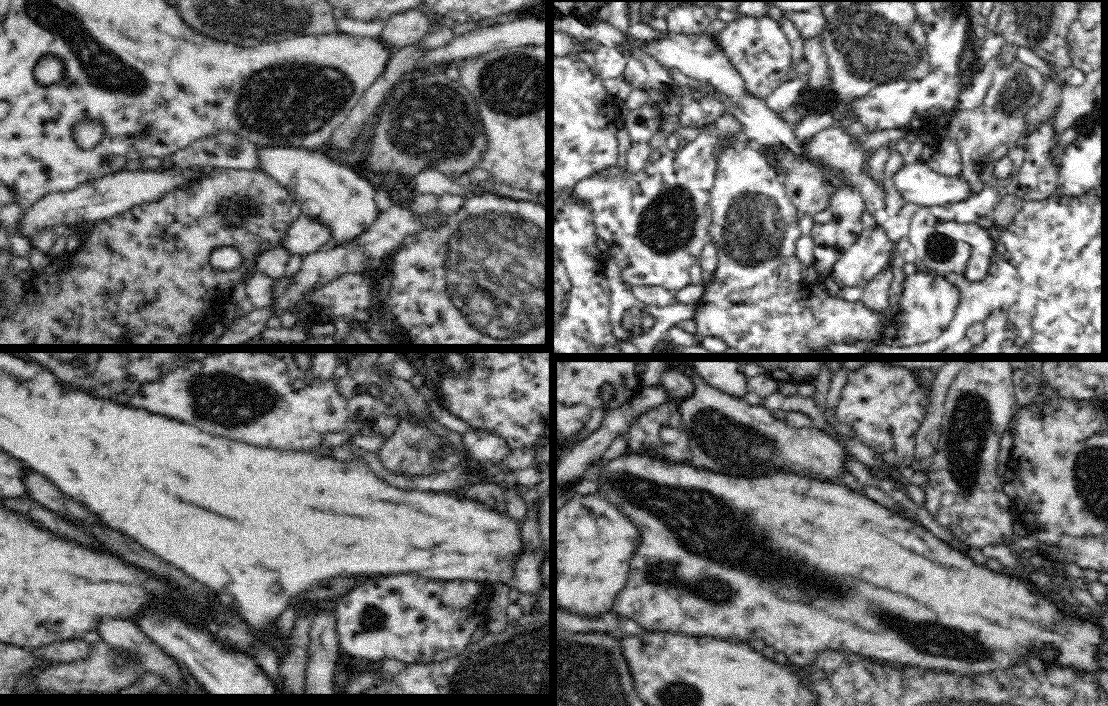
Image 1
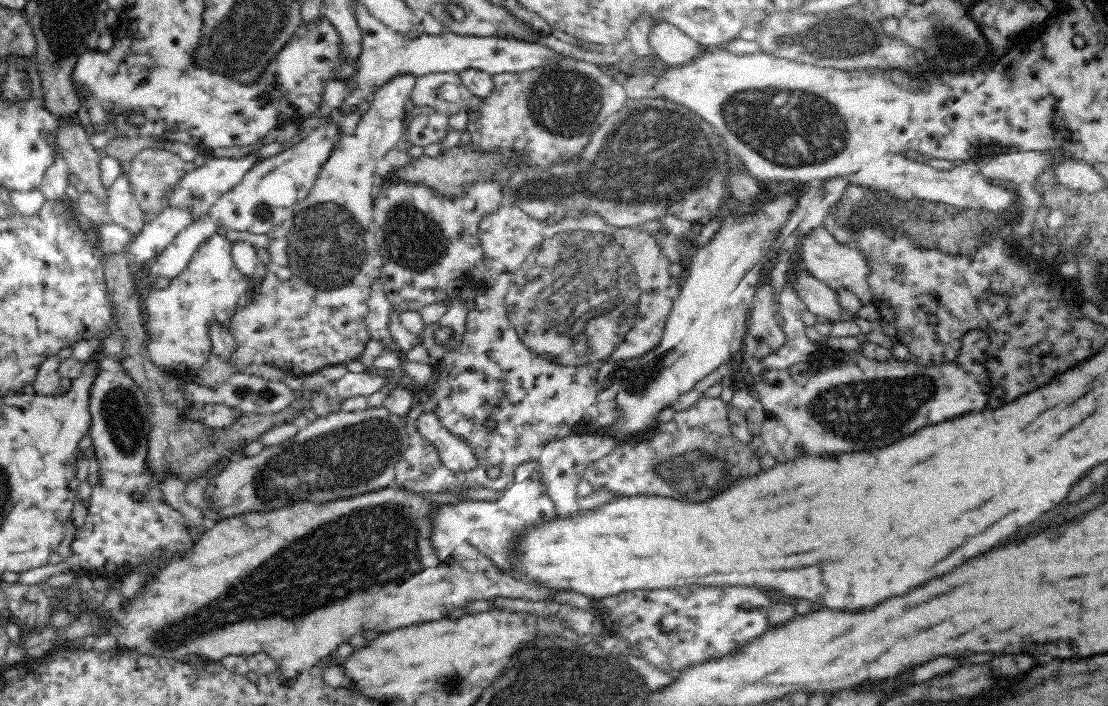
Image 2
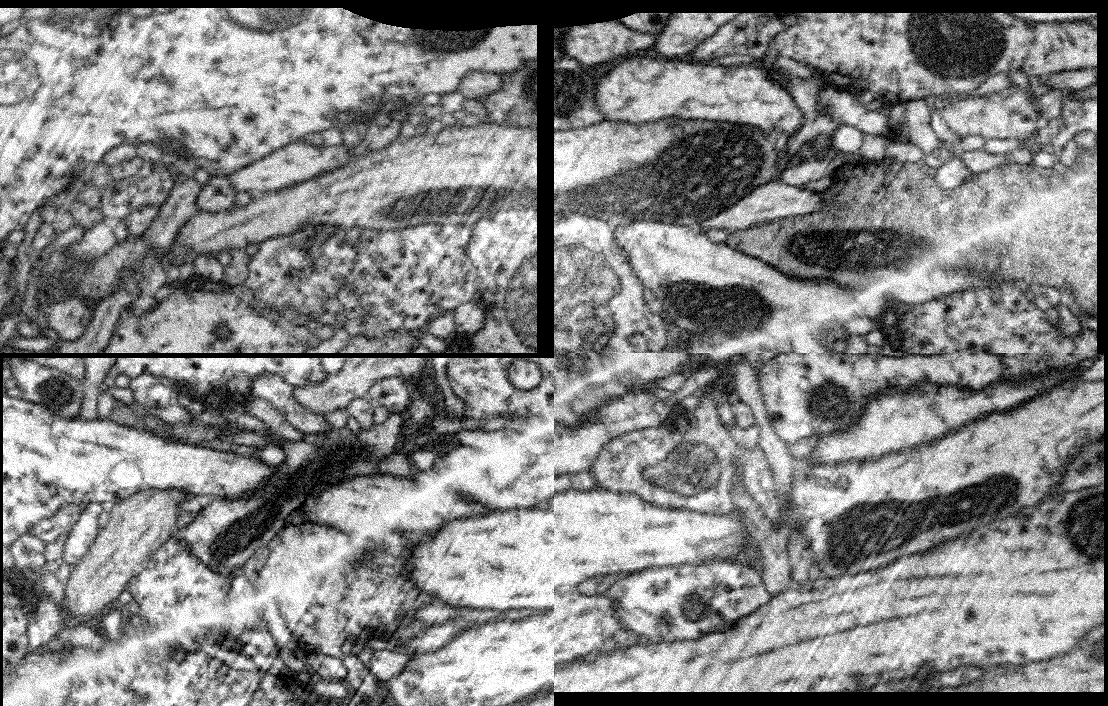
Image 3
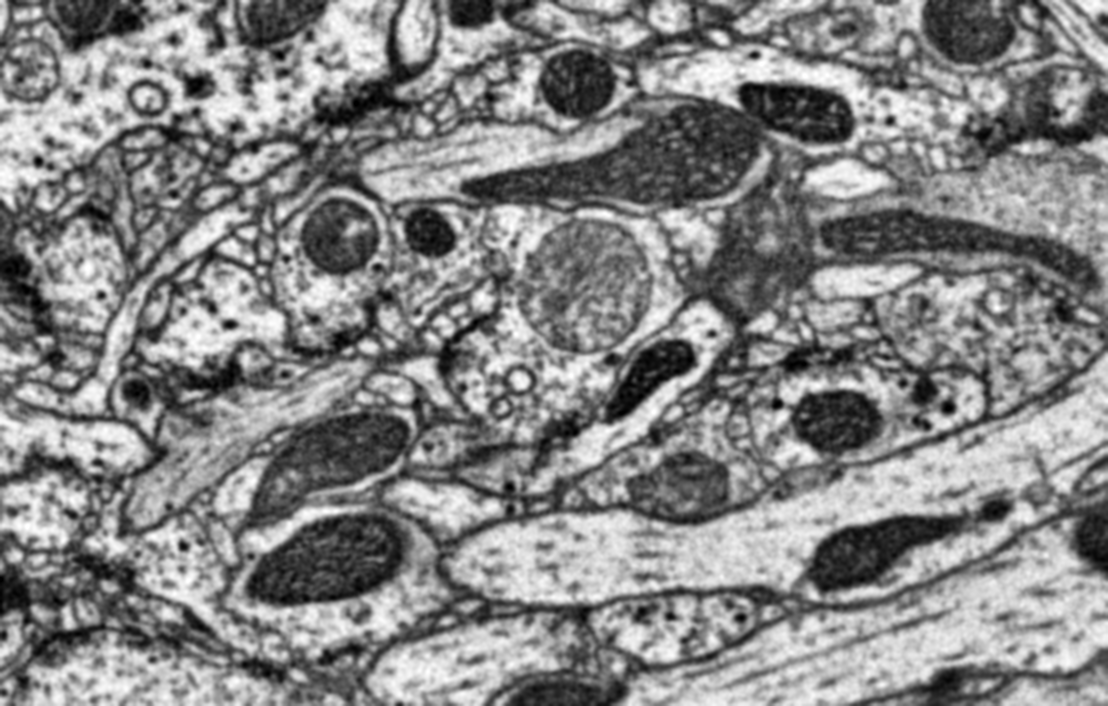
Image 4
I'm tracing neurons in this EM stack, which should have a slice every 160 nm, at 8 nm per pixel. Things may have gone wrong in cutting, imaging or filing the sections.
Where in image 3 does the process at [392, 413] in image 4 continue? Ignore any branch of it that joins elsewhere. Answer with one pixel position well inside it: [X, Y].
[226, 535]

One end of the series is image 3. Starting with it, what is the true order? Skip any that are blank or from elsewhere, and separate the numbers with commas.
3, 4, 2, 1

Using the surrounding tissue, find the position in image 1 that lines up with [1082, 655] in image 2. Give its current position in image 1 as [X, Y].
[22, 648]

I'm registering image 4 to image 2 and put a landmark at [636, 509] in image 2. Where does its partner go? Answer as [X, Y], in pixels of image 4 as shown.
[624, 520]

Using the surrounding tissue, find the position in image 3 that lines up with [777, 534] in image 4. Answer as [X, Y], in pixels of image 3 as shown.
[779, 516]

